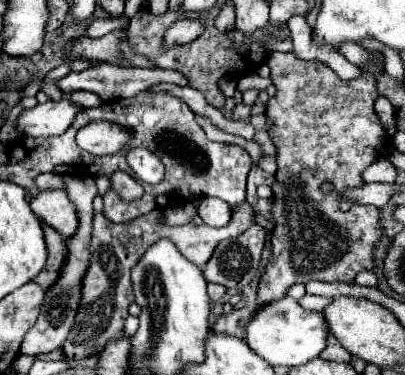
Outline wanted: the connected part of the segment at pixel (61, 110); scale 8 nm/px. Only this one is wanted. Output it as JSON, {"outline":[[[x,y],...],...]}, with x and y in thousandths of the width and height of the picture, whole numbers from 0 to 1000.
{"outline":[[[158,256],[143,272],[109,272],[89,277],[74,293],[59,293],[40,320],[40,363],[74,363],[74,368],[104,368],[104,363],[143,363],[153,357],[183,320],[188,299],[198,288],[173,272],[168,256]]]}

